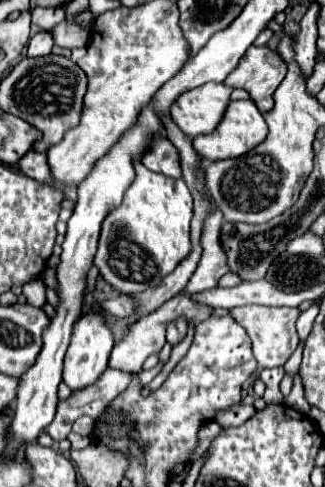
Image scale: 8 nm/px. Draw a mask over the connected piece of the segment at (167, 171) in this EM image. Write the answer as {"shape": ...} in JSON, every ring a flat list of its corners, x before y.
{"shape":[[156,138,148,150,148,156,142,158,142,164,152,172,160,172,176,180,180,178,180,156,176,156,176,148,172,148,168,138]]}

